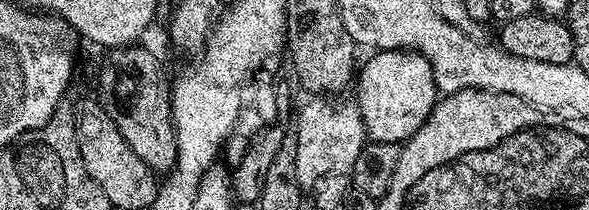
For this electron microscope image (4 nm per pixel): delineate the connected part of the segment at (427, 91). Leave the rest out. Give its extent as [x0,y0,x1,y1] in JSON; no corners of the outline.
[356,49,440,145]

